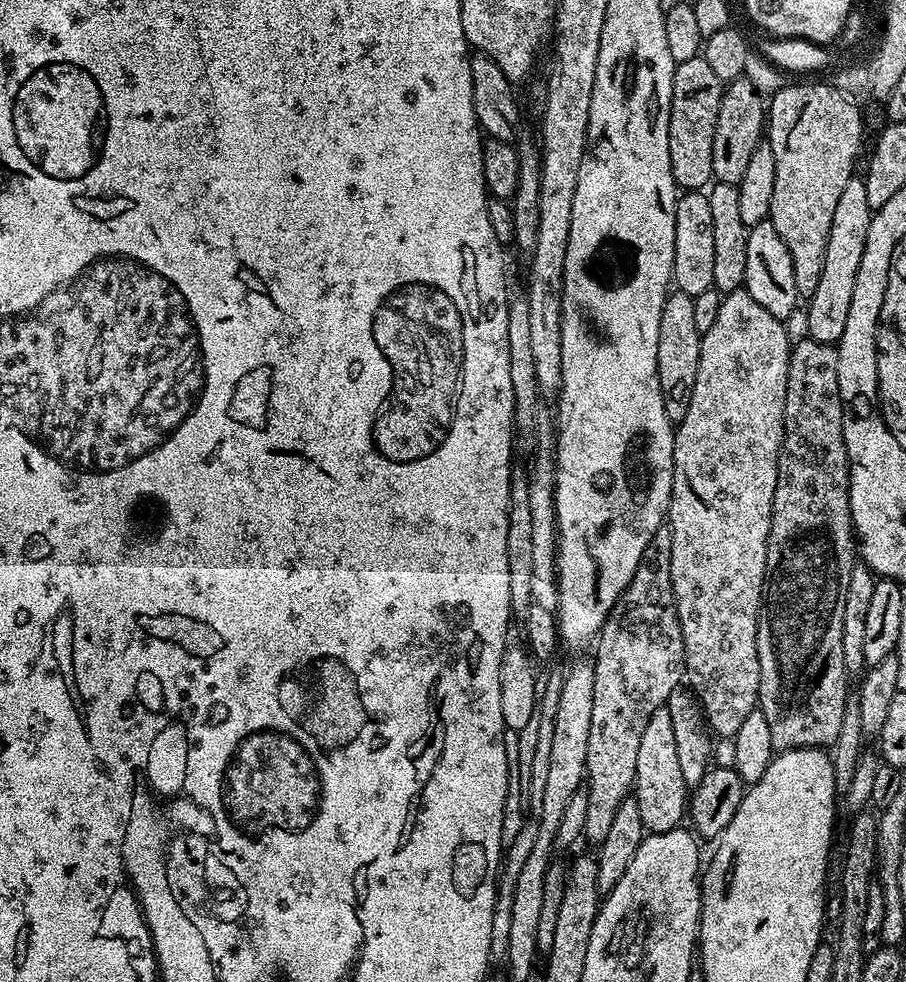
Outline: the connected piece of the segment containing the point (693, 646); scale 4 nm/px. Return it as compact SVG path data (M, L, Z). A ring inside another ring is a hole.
M743 290L729 292L721 299L718 306L718 319L714 326L700 337L700 361L698 378L694 382L694 394L690 394L690 410L686 418L675 429L674 442L674 478L672 479L672 497L668 503L666 526L672 532L670 546L670 582L676 595L676 609L682 626L684 643L684 670L687 683L696 693L704 709L708 727L717 737L731 738L738 734L742 722L752 712L757 711L760 703L760 671L758 670L758 646L756 645L756 625L760 622L760 602L764 595L764 578L768 575L766 558L768 557L768 535L772 525L772 503L774 486L778 482L778 462L780 447L784 441L784 403L786 402L786 378L788 377L788 358L790 341L784 321L774 318L770 310L758 306L754 298Z

